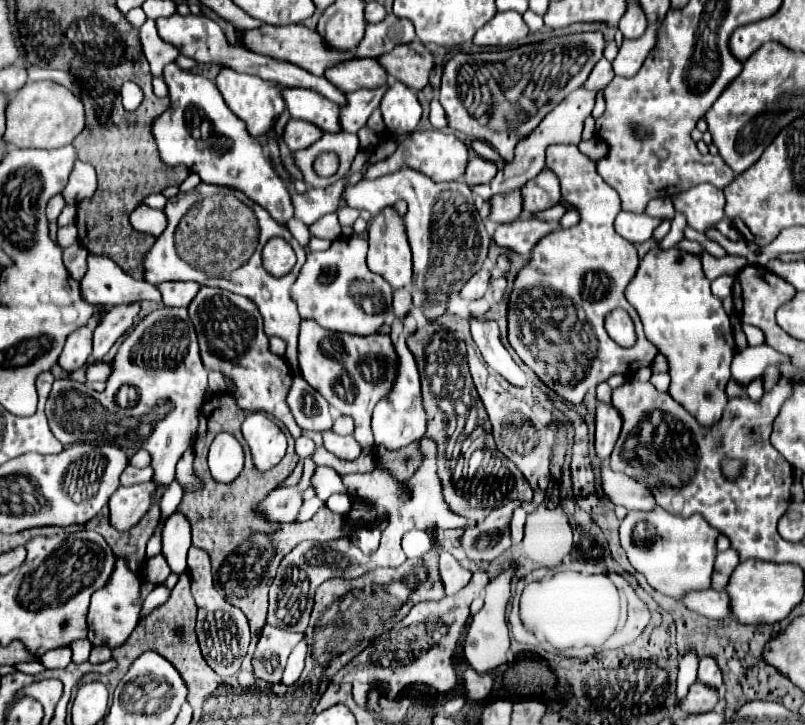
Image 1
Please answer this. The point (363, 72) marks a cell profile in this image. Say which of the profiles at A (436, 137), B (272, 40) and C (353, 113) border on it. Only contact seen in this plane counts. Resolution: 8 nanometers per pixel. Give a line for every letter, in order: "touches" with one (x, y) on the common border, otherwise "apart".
A: apart
B: touches (336, 63)
C: touches (367, 87)

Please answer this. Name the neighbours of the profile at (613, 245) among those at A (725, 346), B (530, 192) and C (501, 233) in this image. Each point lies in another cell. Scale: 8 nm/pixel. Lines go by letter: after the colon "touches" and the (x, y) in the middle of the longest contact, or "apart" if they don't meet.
A: touches (637, 312)
B: touches (557, 179)
C: touches (539, 240)

